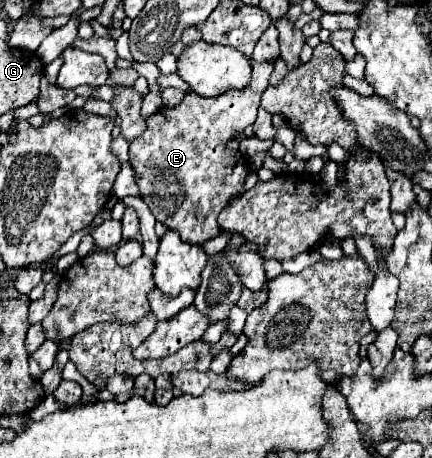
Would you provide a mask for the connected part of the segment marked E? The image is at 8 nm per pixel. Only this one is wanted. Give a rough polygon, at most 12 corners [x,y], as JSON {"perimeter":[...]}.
{"perimeter":[[274,62],[240,92],[186,94],[152,114],[130,164],[156,220],[184,242],[220,234],[248,164]]}

